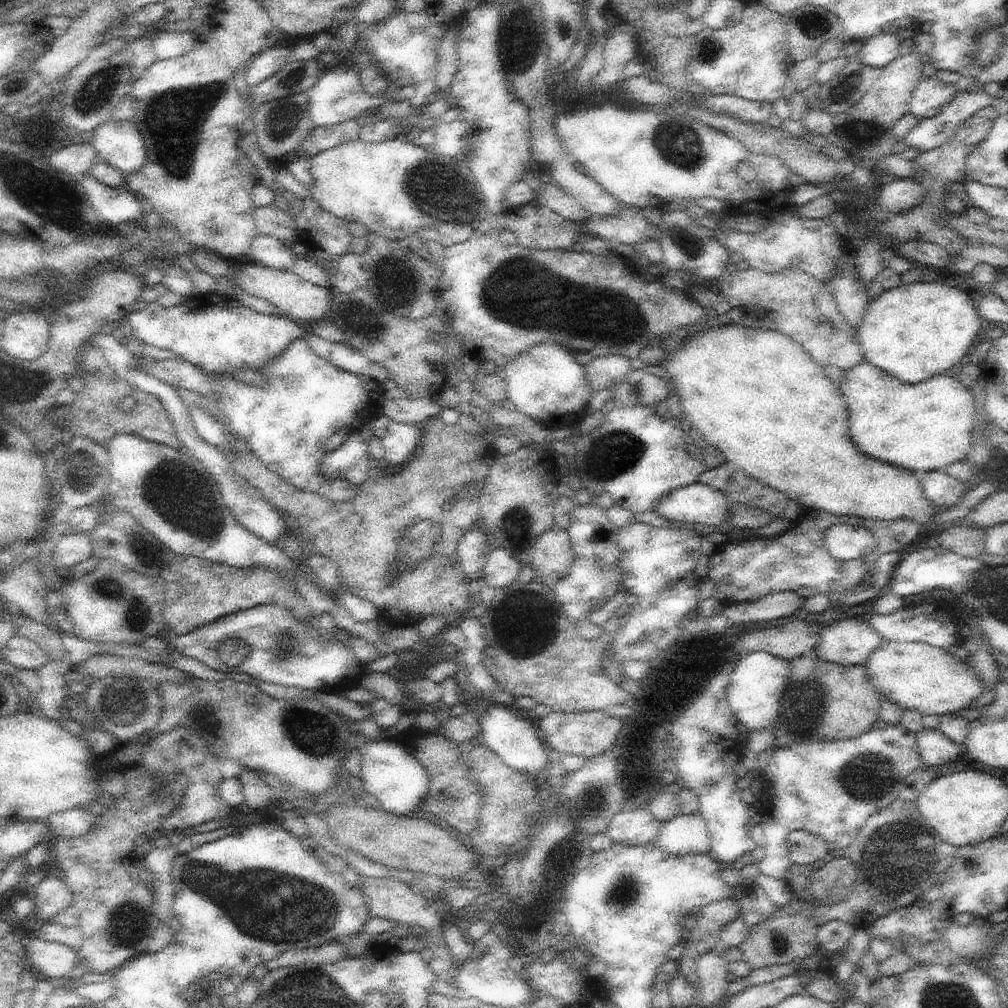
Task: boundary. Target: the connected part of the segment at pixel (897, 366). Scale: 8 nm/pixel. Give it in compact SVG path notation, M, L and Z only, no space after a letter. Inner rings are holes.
M915 282L907 286L901 284L875 298L863 316L857 338L861 342L863 362L869 362L879 370L895 376L897 380L915 386L933 376L943 376L943 372L955 364L965 364L971 346L977 342L979 334L983 334L985 326L985 320L977 314L975 302L965 292L949 288L943 282Z

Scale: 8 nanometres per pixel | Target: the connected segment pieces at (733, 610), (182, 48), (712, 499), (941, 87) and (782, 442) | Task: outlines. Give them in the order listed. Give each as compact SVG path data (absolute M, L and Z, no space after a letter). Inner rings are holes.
M777 592L777 594L767 594L761 600L755 602L741 602L741 604L729 604L721 614L727 616L729 622L739 624L739 622L767 622L767 620L777 620L793 614L803 606L803 600L795 592Z
M157 32L153 38L153 52L159 60L179 58L183 54L189 54L195 48L195 34L193 32Z
M701 482L669 492L657 502L655 510L677 526L721 526L727 518L731 518L731 504L727 502L727 496L721 490Z
M921 78L913 90L913 98L909 104L909 114L917 116L917 120L935 118L951 100L959 94L955 82L943 82L939 78Z
M715 324L713 328L705 330L703 334L693 334L685 344L681 342L681 346L673 352L673 356L669 356L663 364L659 362L659 366L663 366L669 372L669 378L673 382L673 388L679 396L679 402L683 406L683 412L687 416L687 420L691 422L691 428L697 428L699 434L703 434L705 442L709 442L715 450L719 450L727 462L731 464L731 468L735 470L743 470L747 476L751 476L753 480L771 486L783 494L787 494L789 500L795 500L799 506L807 508L807 510L823 510L835 516L845 516L845 518L863 518L863 520L883 520L883 522L897 522L897 520L913 520L921 526L929 526L931 524L931 516L935 516L935 512L939 510L923 492L923 486L915 480L911 470L869 458L865 454L859 454L855 450L855 446L849 440L849 410L847 404L843 400L841 388L833 386L833 382L827 378L827 374L823 372L821 366L817 366L813 362L813 358L797 344L793 342L789 336L785 336L783 332L773 332L773 330L753 330L753 328L745 328L745 326L737 326L737 324L729 324L729 326L719 326Z

